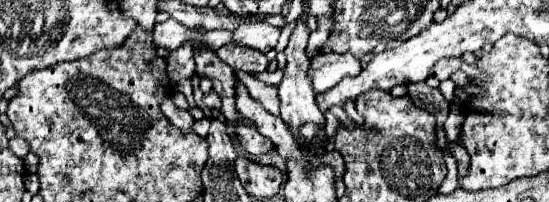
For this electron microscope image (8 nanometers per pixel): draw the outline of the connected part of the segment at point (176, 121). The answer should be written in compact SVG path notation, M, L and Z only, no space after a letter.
M165 97L165 99L163 99L161 109L163 109L163 115L167 115L167 119L169 119L175 127L179 127L179 129L183 129L183 131L189 131L189 127L193 125L193 117L191 117L187 111L175 107L171 97Z

